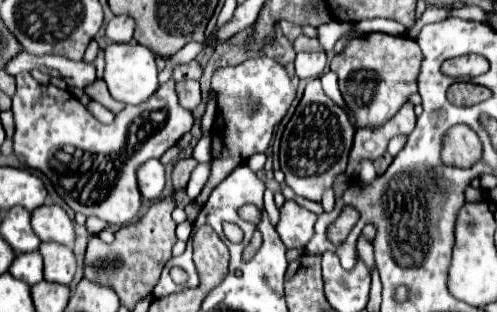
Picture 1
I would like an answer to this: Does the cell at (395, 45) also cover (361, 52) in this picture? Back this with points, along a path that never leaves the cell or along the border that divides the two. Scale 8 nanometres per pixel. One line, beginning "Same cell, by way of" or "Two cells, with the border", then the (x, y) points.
Same cell, by way of (378, 47)

